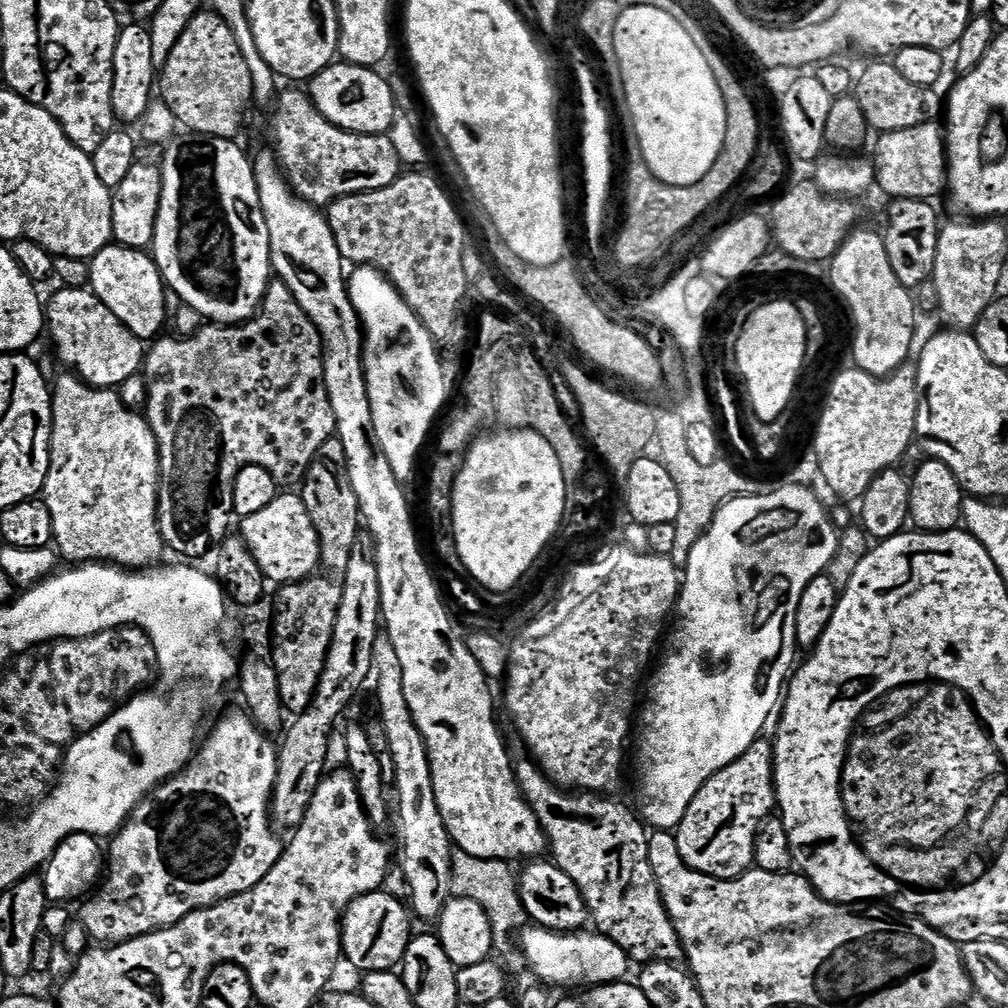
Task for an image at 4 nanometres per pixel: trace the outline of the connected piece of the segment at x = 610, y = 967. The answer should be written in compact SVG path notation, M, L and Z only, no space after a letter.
M528 926L520 932L518 943L524 947L524 956L536 971L535 978L551 986L560 980L564 990L576 990L581 986L614 984L625 979L630 967L629 956L608 936L596 930L553 930L539 926Z

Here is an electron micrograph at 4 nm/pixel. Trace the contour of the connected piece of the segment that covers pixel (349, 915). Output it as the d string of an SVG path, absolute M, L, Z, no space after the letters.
M388 890L359 896L345 910L344 919L340 921L340 951L343 959L349 960L360 974L393 971L403 961L408 943L412 940L412 922L413 917L405 901L403 904L398 897L391 896Z

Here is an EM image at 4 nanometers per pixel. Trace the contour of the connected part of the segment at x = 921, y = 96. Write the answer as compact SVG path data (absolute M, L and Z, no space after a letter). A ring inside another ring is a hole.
M895 63L872 64L858 76L854 88L855 99L859 100L868 118L869 129L877 133L896 130L907 130L910 127L922 126L937 119L942 112L942 96L936 88L918 86L915 82L898 74ZM877 128L877 130L876 130Z

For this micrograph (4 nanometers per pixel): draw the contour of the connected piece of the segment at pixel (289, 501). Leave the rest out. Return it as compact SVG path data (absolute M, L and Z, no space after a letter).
M278 494L268 506L241 519L239 524L239 535L264 572L265 581L273 580L276 586L294 584L320 568L320 535L306 510L303 495Z

